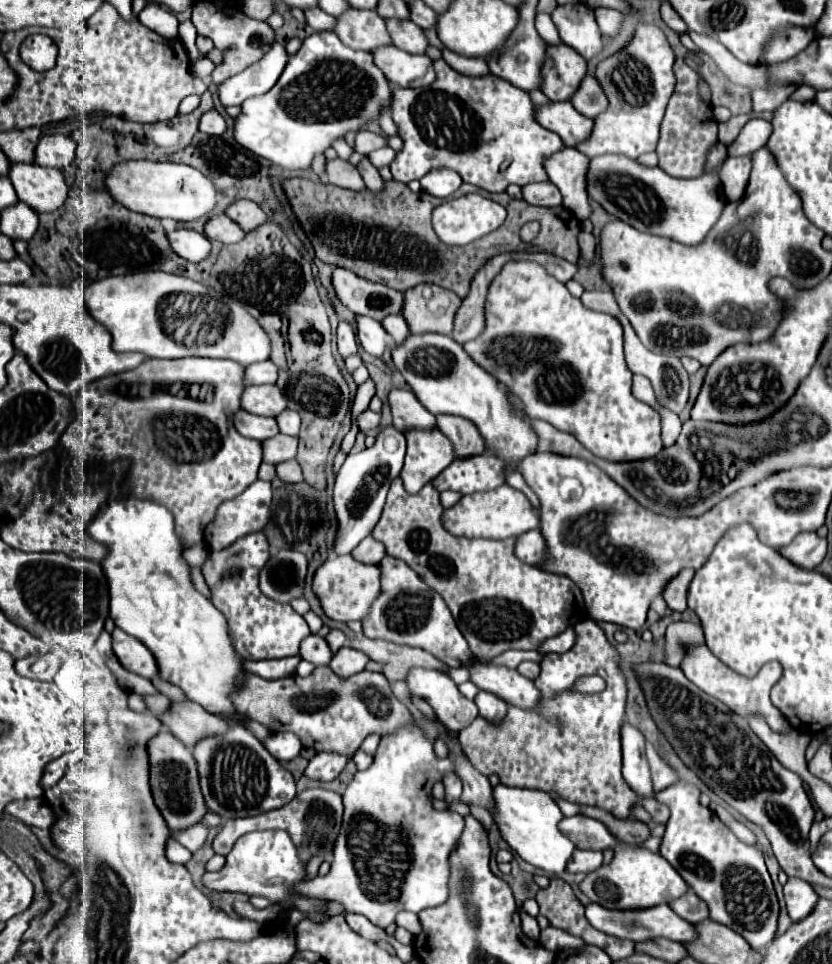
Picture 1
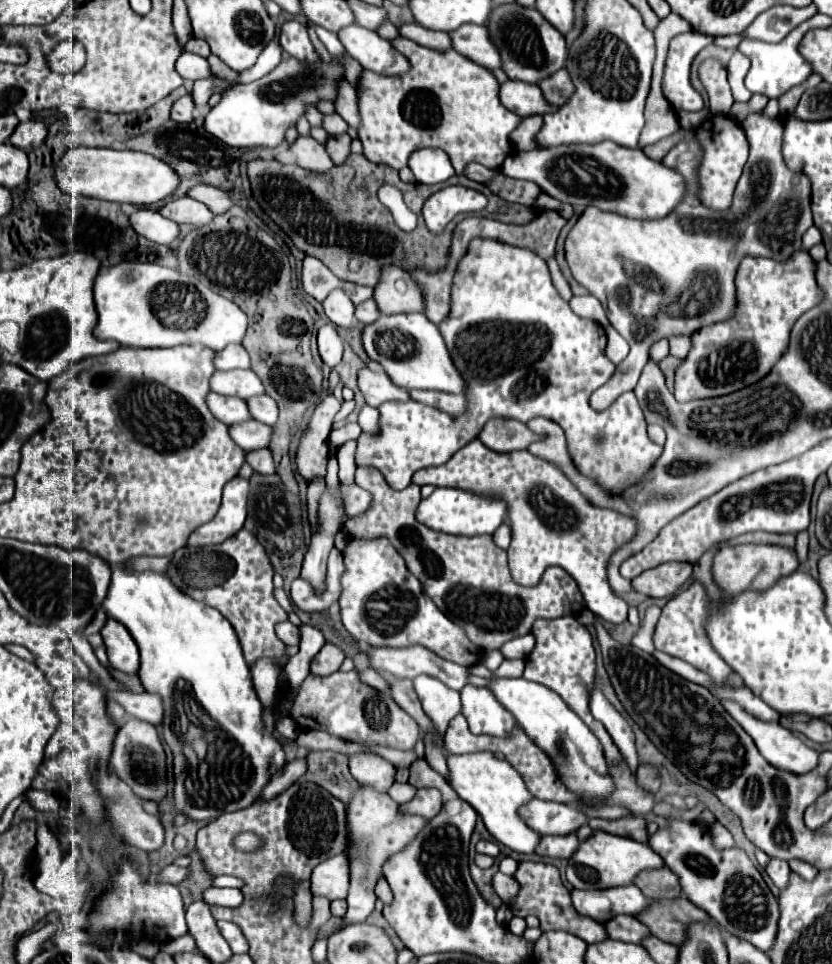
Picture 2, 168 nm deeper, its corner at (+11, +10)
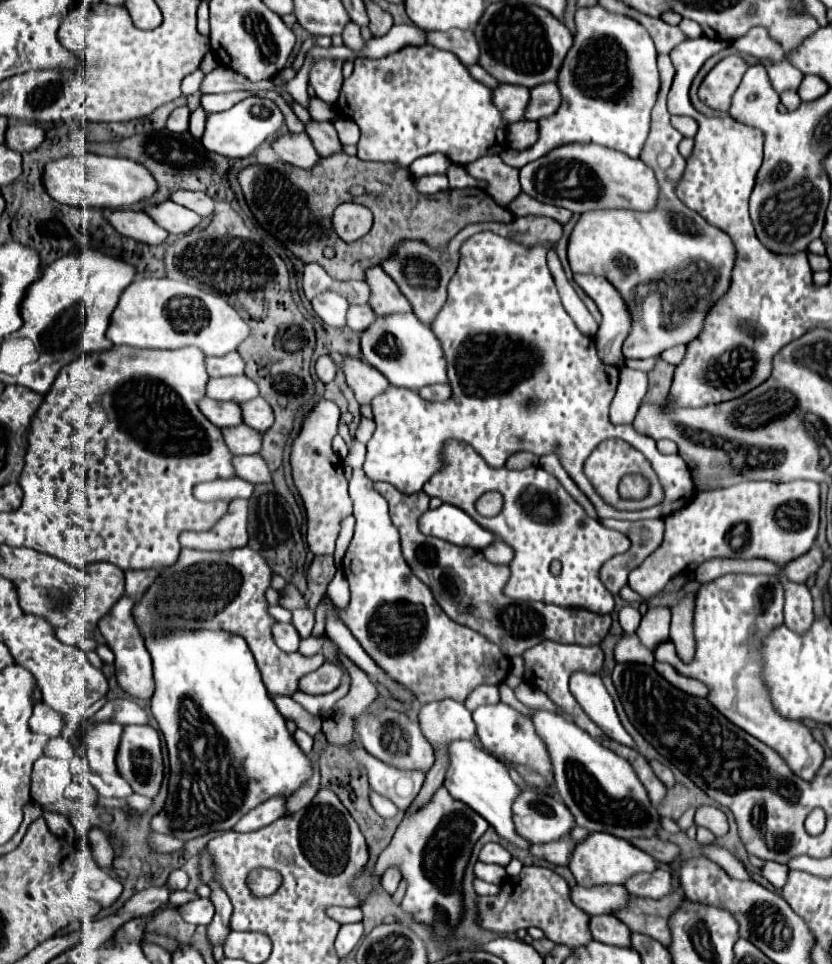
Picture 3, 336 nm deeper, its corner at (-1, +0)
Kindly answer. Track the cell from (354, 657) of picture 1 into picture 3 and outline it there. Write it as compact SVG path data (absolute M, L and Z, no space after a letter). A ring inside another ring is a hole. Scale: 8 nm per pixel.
M325 662L325 664L321 664L319 670L303 676L299 680L299 690L307 692L307 694L327 694L327 692L333 692L341 684L343 674L345 674L343 666L333 664L333 662Z

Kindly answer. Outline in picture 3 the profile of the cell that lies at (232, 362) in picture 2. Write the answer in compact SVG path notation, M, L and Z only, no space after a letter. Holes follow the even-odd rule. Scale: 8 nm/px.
M231 352L231 354L221 356L221 358L209 356L205 364L207 364L207 372L211 378L215 378L215 376L239 376L239 374L243 374L243 368L245 368L239 352Z

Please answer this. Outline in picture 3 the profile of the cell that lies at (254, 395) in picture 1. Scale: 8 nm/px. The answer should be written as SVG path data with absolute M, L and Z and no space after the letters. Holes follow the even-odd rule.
M247 376L211 378L207 384L207 396L213 400L229 400L235 404L243 404L259 396L259 386Z

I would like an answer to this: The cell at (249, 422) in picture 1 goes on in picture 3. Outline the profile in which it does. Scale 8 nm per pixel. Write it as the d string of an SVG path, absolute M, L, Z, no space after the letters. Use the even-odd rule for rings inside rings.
M203 398L199 402L199 408L219 428L229 428L229 426L243 424L243 412L241 412L239 404L217 402L217 400L211 400L211 398Z

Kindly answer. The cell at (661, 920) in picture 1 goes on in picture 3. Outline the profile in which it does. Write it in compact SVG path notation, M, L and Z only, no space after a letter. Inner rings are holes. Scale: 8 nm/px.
M601 886L601 888L571 888L573 902L589 916L615 914L629 906L631 894L623 886Z

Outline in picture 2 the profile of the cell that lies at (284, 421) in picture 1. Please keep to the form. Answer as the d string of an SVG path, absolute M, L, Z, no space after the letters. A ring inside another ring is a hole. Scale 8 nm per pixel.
M261 394L261 396L253 396L251 400L247 400L247 408L251 412L251 416L255 420L261 420L263 424L269 424L273 426L277 422L277 406L275 406L275 400L269 398L267 394Z

